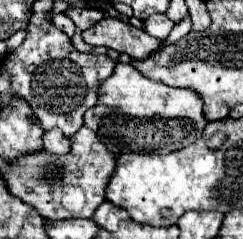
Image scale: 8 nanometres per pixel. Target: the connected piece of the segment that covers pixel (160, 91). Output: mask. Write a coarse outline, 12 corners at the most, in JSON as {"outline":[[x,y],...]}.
{"outline":[[116,63],[84,123],[116,155],[172,153],[208,119],[192,89]]}

